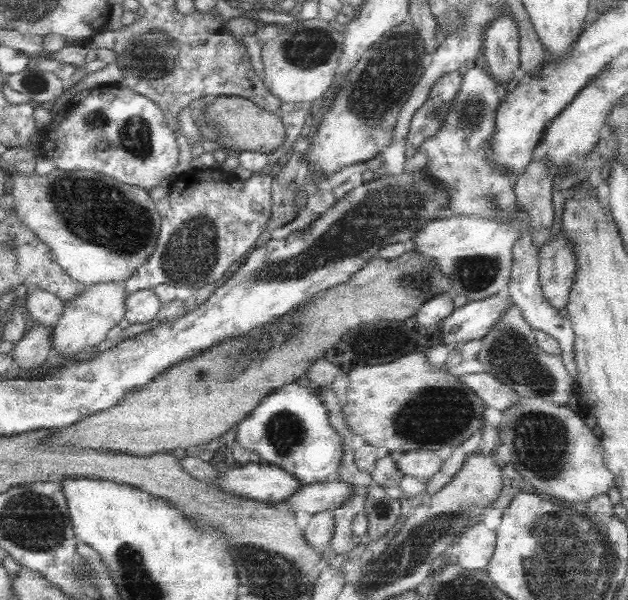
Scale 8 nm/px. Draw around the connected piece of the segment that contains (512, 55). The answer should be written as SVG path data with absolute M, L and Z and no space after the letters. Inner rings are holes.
M502 13L489 22L482 35L481 57L488 64L488 72L499 82L500 89L506 88L510 92L518 85L515 73L520 63L519 28L516 21L512 16Z

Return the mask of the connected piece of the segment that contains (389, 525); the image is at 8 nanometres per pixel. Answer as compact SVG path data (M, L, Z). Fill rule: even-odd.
M380 485L372 487L369 490L366 508L370 519L368 537L372 540L378 540L386 536L400 520L402 505L401 499L392 498L386 487Z

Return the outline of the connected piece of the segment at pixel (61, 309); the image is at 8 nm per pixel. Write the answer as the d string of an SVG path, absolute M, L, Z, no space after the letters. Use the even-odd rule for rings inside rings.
M31 290L27 293L29 310L40 326L55 328L66 312L66 303L60 296L44 290Z

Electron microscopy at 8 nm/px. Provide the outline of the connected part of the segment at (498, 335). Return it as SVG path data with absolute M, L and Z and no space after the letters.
M513 305L502 315L502 319L494 324L492 330L481 338L477 360L482 362L480 364L481 370L491 374L492 377L496 377L508 387L512 387L520 397L538 397L566 407L570 395L575 394L575 380L570 377L569 372L565 369L561 356L550 355L537 347L535 331L530 327L530 324L524 322L520 310Z

